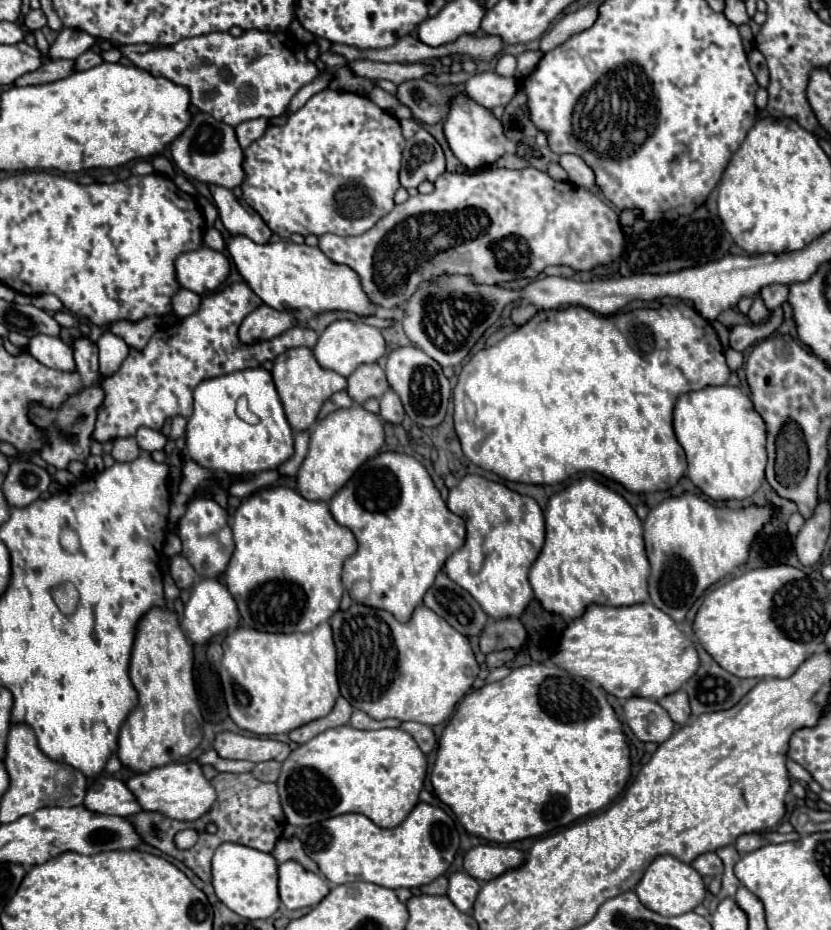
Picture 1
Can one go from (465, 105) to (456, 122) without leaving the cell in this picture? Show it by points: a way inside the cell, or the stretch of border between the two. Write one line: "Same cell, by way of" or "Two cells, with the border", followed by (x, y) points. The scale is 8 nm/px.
Same cell, by way of (458, 117)

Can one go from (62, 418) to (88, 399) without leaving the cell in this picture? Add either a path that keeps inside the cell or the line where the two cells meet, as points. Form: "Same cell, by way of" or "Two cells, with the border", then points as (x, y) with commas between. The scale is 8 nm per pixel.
Same cell, by way of (75, 411)

